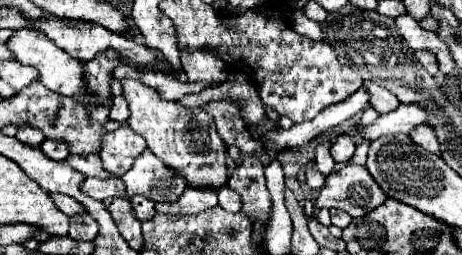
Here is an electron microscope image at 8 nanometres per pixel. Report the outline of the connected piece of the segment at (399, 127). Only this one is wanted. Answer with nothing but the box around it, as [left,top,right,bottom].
[355,105,427,141]

